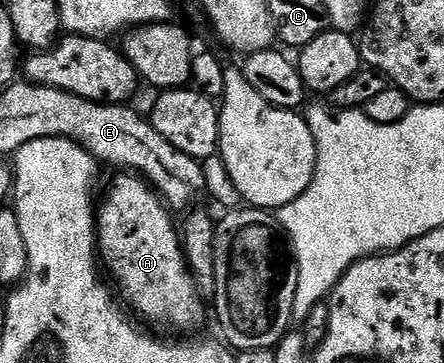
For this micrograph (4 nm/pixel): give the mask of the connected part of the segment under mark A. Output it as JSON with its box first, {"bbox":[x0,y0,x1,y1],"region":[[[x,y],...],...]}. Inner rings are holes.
{"bbox":[96,172,206,336],"region":[[[133,172],[115,173],[110,187],[106,190],[106,199],[101,199],[100,209],[96,214],[96,246],[100,251],[101,261],[110,269],[114,277],[113,285],[118,285],[117,293],[122,293],[123,303],[131,302],[134,310],[155,331],[179,330],[179,335],[186,336],[206,318],[204,299],[198,293],[190,268],[186,265],[186,253],[182,250],[182,239],[179,227],[174,226],[171,211],[162,201],[157,190],[145,178]]]}

